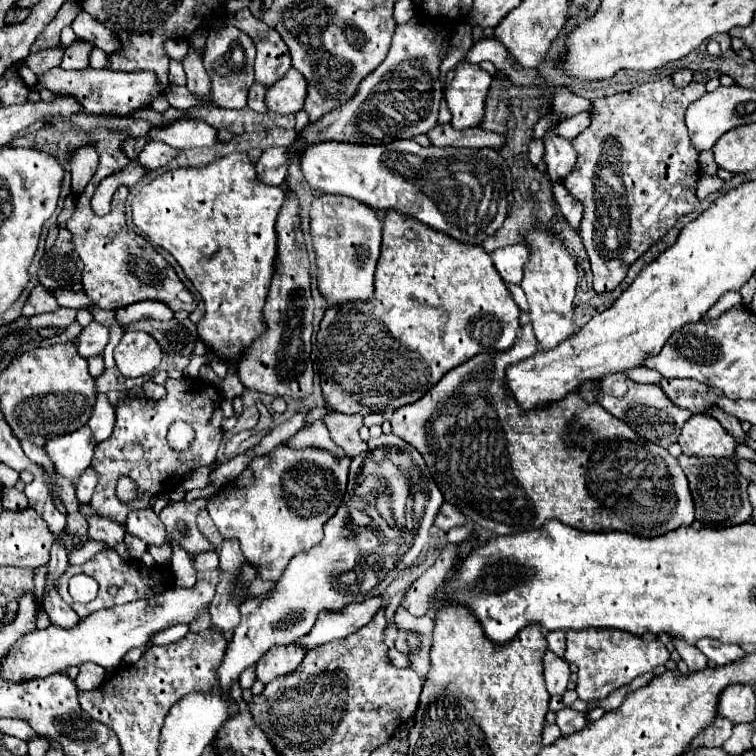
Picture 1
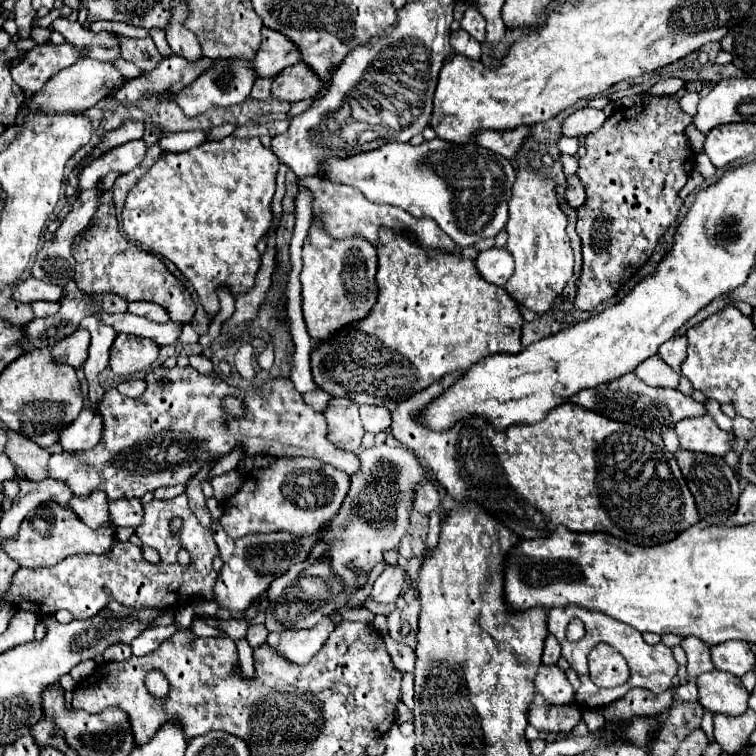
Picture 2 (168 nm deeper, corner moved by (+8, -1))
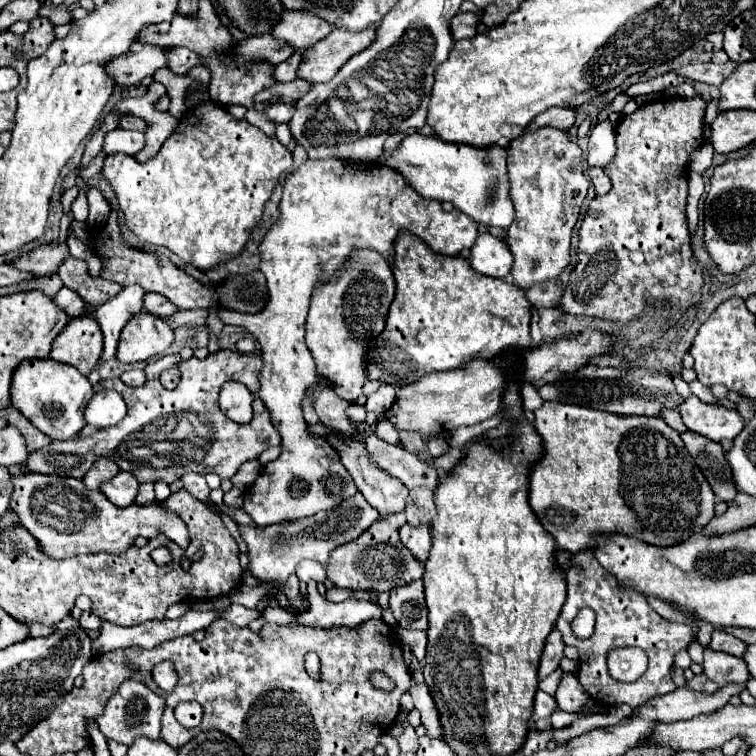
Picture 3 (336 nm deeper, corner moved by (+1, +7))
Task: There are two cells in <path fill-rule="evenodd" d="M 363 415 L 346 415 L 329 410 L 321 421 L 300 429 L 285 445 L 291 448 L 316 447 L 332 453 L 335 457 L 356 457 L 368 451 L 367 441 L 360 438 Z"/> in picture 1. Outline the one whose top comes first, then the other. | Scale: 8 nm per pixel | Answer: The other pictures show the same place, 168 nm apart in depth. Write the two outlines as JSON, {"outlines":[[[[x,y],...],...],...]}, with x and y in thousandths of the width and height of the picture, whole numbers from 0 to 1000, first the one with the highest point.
{"outlines":[[[[435,542],[425,554],[431,562],[437,579],[458,598],[462,606],[487,597],[485,583],[476,579],[476,566],[480,565],[480,549],[458,549]]],[[[418,556],[411,562],[397,567],[397,570],[377,583],[377,589],[382,589],[385,593],[418,591],[429,594],[430,598],[437,598],[447,606],[458,603],[458,598],[439,583],[435,570],[426,556]]]]}

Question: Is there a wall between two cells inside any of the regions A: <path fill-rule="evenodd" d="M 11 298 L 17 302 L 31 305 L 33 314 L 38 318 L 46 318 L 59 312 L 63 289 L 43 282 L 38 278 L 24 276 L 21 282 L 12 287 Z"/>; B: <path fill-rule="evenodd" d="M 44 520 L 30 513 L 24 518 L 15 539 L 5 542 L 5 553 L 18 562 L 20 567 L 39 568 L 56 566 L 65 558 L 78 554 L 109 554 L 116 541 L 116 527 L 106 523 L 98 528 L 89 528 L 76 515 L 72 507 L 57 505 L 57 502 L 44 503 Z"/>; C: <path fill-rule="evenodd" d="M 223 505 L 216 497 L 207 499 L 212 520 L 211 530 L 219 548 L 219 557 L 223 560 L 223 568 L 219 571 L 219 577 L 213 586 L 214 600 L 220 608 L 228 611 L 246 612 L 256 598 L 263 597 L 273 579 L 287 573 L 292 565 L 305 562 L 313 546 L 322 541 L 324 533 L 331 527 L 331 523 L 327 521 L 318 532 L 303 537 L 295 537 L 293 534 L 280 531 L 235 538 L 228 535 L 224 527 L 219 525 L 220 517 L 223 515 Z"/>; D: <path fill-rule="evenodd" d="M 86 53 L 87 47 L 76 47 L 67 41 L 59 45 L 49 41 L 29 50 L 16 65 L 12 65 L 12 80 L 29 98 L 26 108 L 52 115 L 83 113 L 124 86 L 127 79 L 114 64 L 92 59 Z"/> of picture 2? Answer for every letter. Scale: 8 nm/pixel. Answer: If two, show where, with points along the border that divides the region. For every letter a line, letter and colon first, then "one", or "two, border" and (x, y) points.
A: two, border (60, 301), (36, 300), (30, 304)
B: one
C: one
D: two, border (85, 56), (72, 65), (60, 69), (39, 91), (29, 98)

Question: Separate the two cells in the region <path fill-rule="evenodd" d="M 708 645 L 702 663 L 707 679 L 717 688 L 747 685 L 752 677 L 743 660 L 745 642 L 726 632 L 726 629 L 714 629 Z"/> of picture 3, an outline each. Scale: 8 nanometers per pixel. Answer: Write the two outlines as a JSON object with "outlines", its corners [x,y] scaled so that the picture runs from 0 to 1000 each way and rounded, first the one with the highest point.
{"outlines":[[[[944,832],[937,853],[934,857],[937,860],[972,869],[983,869],[987,857],[985,849],[960,836],[960,832]]],[[[933,858],[930,872],[930,892],[948,910],[958,910],[963,906],[988,906],[993,892],[983,869],[972,869],[966,865],[947,864]]]]}

